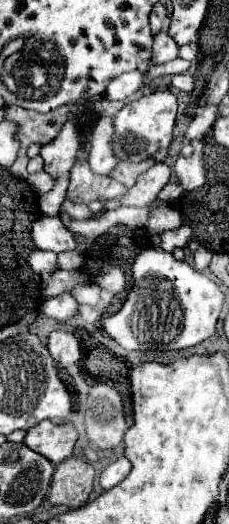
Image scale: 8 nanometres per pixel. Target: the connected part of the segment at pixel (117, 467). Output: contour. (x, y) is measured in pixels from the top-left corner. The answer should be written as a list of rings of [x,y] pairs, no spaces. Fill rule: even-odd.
[[[126,457],[118,458],[118,460],[110,463],[105,470],[102,472],[100,476],[100,486],[104,488],[104,490],[110,490],[110,488],[114,488],[120,480],[124,480],[126,476],[128,476],[128,472],[130,472],[130,462]]]

